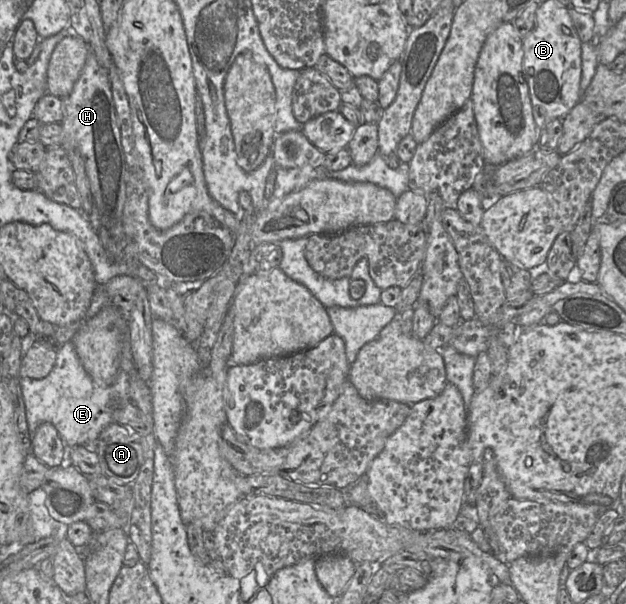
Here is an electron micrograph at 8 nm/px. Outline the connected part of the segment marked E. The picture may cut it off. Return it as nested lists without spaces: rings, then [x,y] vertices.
[[[128,336],[121,347],[117,377],[110,386],[99,386],[93,382],[81,364],[72,341],[59,346],[55,365],[48,376],[43,379],[25,377],[19,381],[31,442],[38,426],[49,422],[56,428],[66,447],[94,446],[101,431],[114,422],[112,414],[117,402],[130,401],[129,378],[133,369]]]

